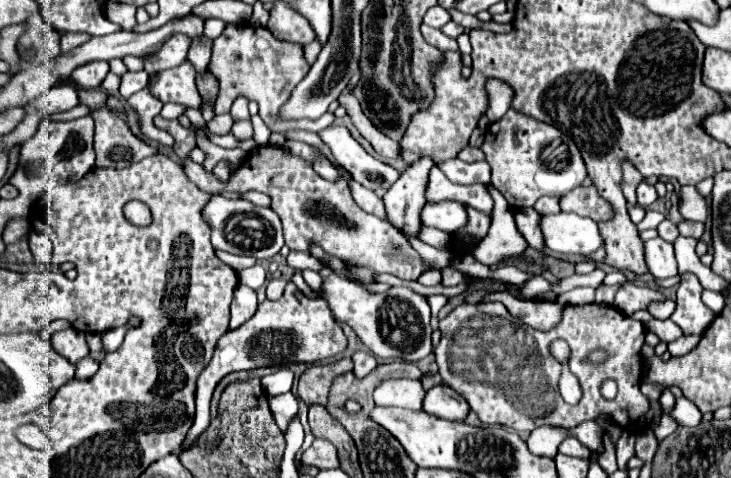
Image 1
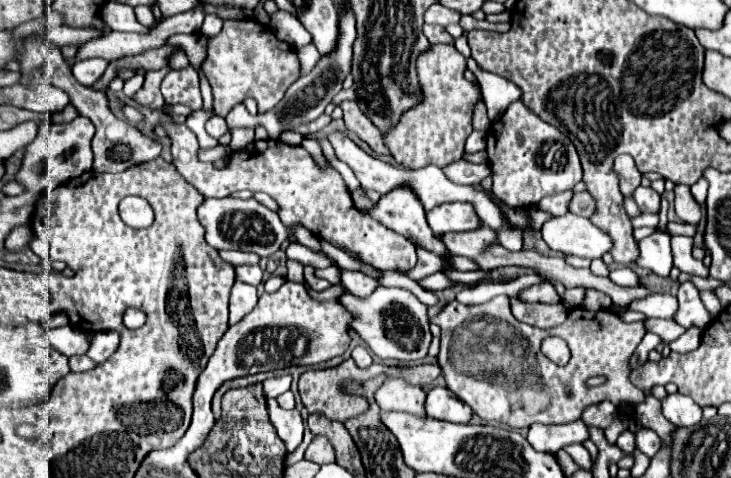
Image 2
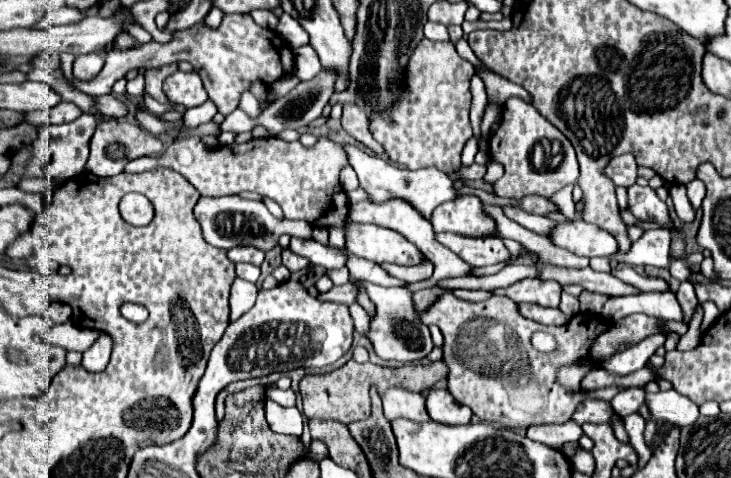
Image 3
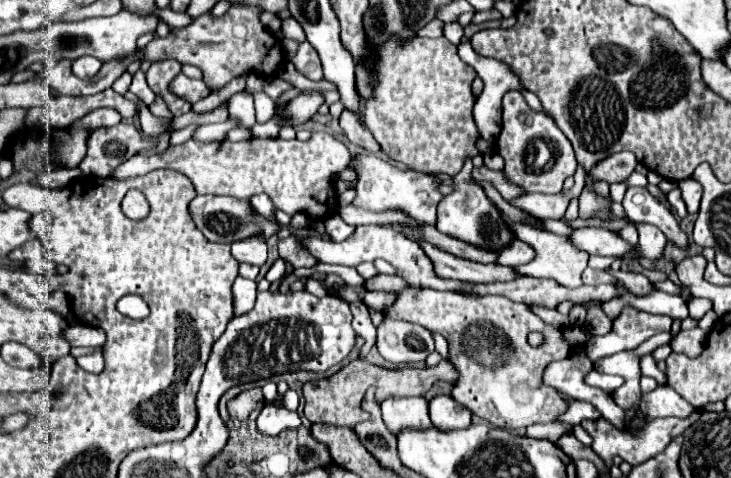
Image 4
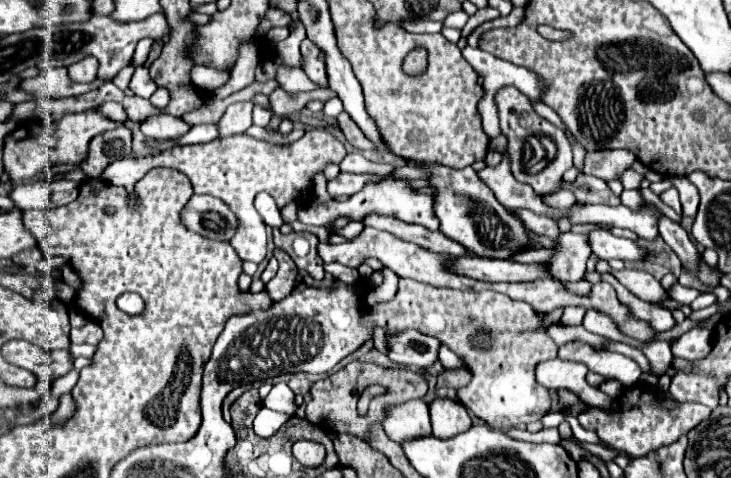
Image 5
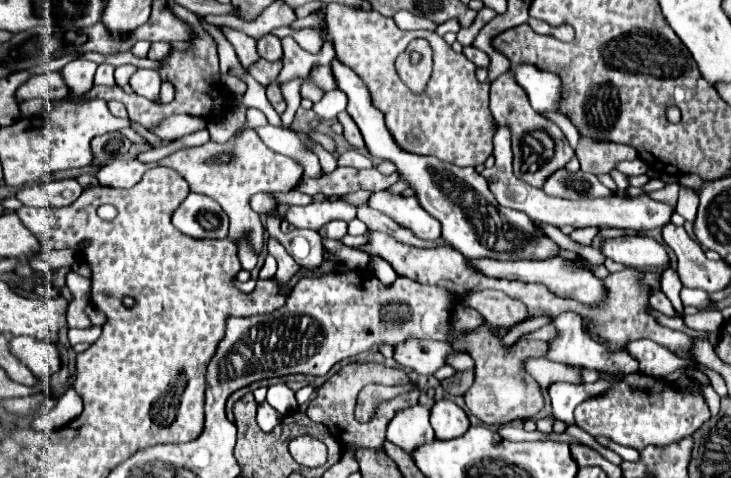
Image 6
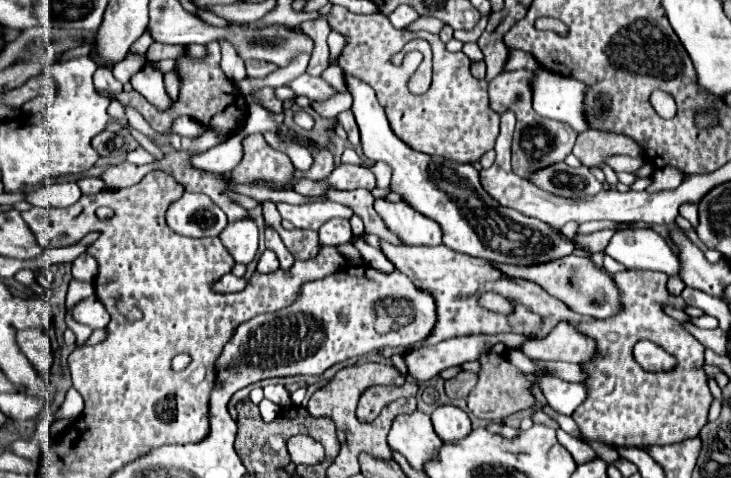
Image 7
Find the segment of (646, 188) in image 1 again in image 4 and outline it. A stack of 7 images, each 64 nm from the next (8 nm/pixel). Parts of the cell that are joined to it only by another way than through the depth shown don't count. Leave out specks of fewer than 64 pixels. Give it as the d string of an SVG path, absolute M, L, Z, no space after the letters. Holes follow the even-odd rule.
M630 186L626 196L624 196L624 202L622 202L628 218L632 222L646 222L646 224L654 224L658 226L666 236L668 240L672 240L676 246L680 248L686 248L688 246L688 238L686 234L680 230L674 214L660 202L656 200L646 188L636 188L636 186Z

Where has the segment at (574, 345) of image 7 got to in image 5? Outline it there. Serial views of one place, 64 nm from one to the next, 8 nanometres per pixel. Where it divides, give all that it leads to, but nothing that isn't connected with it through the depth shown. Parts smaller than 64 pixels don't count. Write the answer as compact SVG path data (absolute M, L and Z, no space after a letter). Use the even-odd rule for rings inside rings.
M566 308L564 310L564 326L576 326L576 324L582 324L582 318L584 318L586 310L584 308ZM572 342L572 344L562 346L560 358L584 362L592 372L620 380L624 388L630 388L632 384L638 384L640 374L642 374L640 366L632 358L628 358L624 354L618 354L618 352L610 352L610 350L598 352L590 344L582 344L582 342Z

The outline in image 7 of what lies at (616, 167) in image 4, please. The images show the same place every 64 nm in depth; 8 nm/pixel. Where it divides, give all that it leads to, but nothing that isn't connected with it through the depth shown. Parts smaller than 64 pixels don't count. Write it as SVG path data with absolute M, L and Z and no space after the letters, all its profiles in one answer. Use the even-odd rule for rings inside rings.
M600 130L578 134L576 144L574 144L574 156L586 168L598 168L606 162L606 158L616 156L616 154L636 158L636 156L642 156L642 148L626 136L600 132Z

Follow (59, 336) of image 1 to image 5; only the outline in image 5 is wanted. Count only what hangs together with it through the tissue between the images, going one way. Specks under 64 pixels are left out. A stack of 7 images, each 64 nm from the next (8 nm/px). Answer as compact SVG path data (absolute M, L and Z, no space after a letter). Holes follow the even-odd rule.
M86 322L82 328L72 328L70 330L70 342L72 344L98 344L102 340L104 332L100 324L96 322Z

